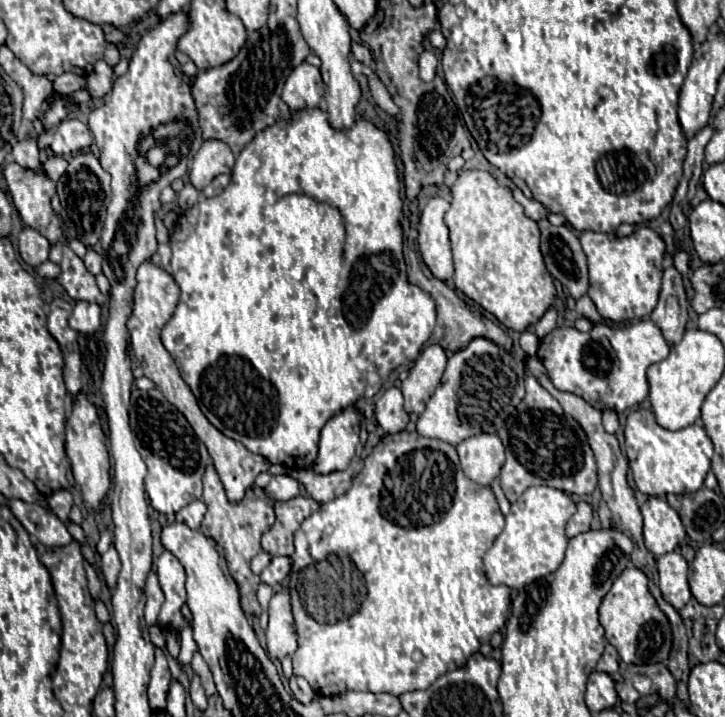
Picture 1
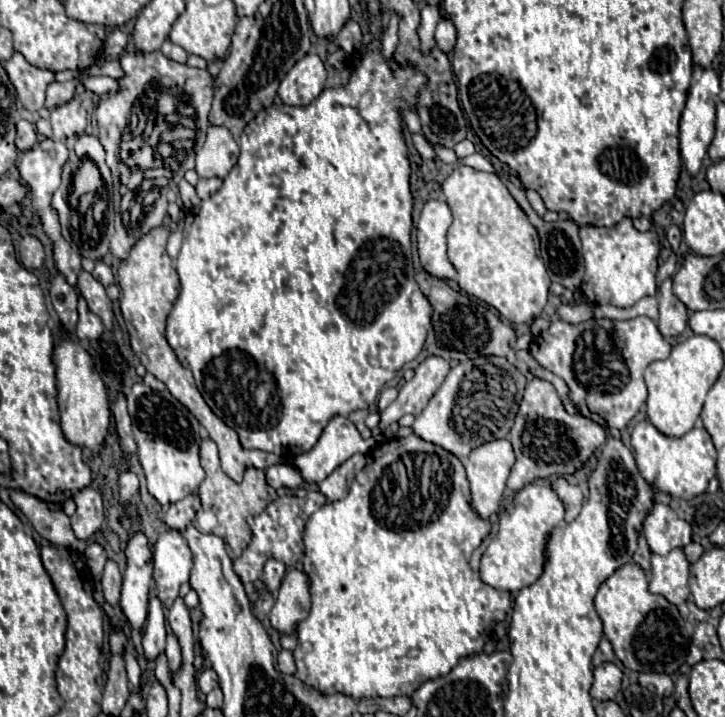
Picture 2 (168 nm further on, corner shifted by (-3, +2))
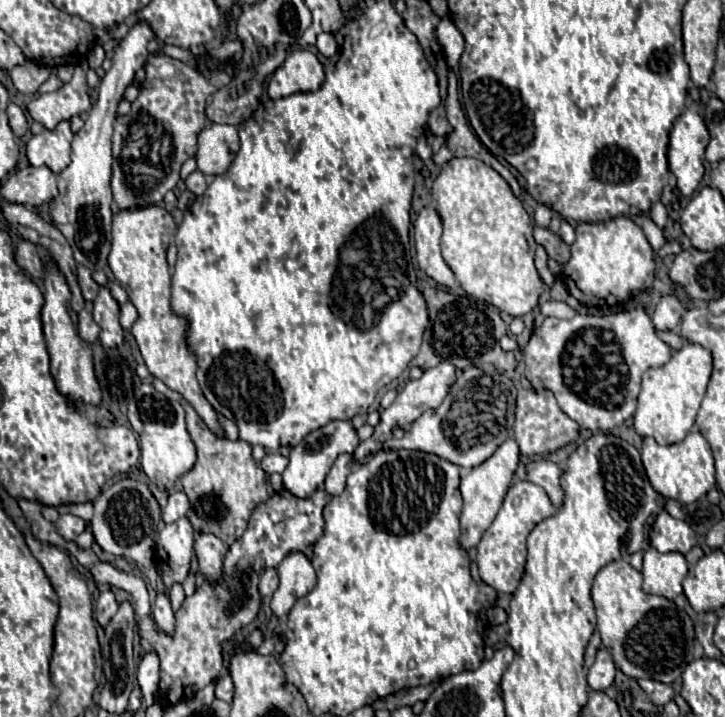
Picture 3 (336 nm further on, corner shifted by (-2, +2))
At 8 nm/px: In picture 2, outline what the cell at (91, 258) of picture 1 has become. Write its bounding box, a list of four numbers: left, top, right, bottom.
[93,260,115,286]

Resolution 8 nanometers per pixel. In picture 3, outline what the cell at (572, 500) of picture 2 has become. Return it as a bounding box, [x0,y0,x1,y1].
[526,460,562,508]

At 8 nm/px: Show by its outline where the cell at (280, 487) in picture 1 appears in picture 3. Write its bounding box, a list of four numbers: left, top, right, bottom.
[260,452,288,474]

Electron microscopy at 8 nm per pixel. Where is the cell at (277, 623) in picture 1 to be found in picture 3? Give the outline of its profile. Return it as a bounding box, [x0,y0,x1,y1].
[270,552,316,618]

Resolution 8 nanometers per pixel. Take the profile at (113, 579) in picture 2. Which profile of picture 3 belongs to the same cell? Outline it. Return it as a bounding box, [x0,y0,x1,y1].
[96,590,118,628]

